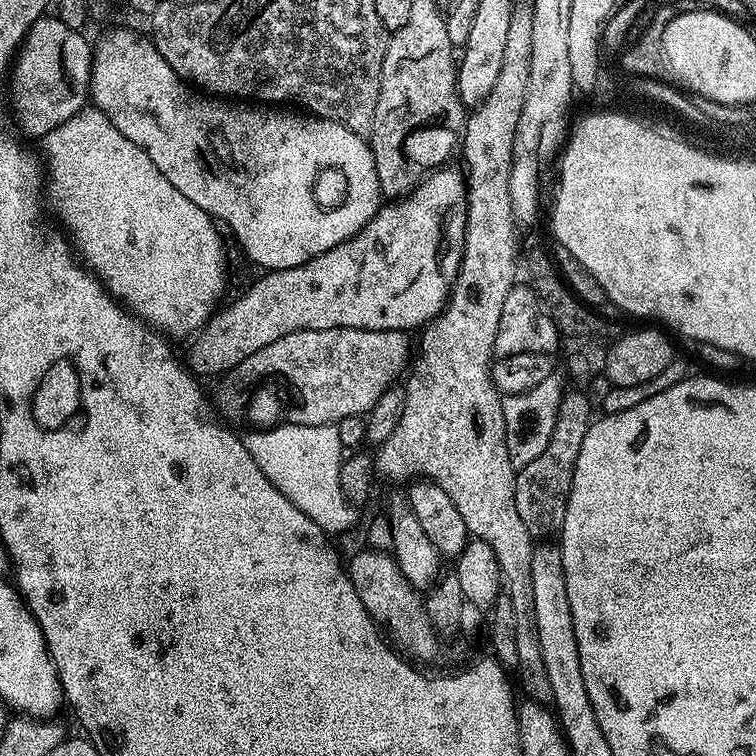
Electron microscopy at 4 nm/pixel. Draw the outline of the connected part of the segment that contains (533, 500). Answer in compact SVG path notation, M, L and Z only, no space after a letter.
M565 391L560 400L560 408L556 412L554 434L550 434L546 450L542 450L542 454L534 458L534 462L517 471L514 502L518 506L518 515L522 517L526 530L530 530L533 538L555 537L563 526L578 454L582 450L582 441L585 440L586 430L590 430L593 419L594 407L587 401L583 391Z

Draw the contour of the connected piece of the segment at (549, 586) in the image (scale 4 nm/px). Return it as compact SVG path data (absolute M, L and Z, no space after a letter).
M540 542L533 547L530 558L530 574L534 577L535 621L538 622L539 645L542 646L542 659L546 664L546 675L550 678L550 689L553 690L551 703L554 707L558 723L564 733L565 740L576 740L576 748L580 752L604 752L606 738L599 731L583 732L580 724L595 725L596 715L590 706L590 698L586 694L586 682L582 678L582 666L578 658L578 638L574 634L574 618L570 614L570 598L566 598L566 578L562 570L562 554L559 547L552 542Z

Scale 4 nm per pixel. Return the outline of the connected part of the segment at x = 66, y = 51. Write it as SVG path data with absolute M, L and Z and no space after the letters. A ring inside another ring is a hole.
M47 14L30 26L10 69L11 83L16 83L16 93L12 96L15 127L25 137L47 136L50 130L74 118L74 114L78 114L89 103L94 48L91 43L88 45L84 34Z

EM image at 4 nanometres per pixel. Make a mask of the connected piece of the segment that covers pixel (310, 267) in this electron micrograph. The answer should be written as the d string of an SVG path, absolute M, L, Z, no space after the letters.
M452 167L437 168L435 172L425 176L420 181L419 188L411 193L403 202L388 202L377 208L374 218L370 218L368 225L358 235L348 239L345 244L334 246L330 251L323 252L321 256L315 256L310 262L306 262L302 266L277 268L260 274L256 282L246 289L237 300L232 301L228 305L225 303L223 307L213 311L212 315L209 316L207 324L200 329L198 335L195 337L195 340L197 339L196 345L188 352L188 360L186 359L187 367L197 377L216 376L215 378L220 378L223 377L224 373L229 372L231 368L238 366L238 362L243 362L245 358L250 358L250 354L255 354L257 350L262 350L262 346L270 346L270 342L278 342L278 338L286 338L286 334L294 334L298 330L357 328L358 330L370 330L371 332L404 332L405 330L409 330L408 328L420 330L423 329L424 325L432 323L443 312L444 307L448 305L448 295L452 292L452 283L456 280L456 275L460 269L460 259L464 253L466 176L459 167L457 167L458 169Z

